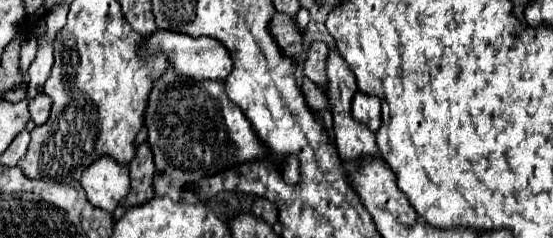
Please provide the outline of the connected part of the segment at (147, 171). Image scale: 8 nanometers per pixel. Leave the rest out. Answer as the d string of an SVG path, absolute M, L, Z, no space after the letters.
M141 143L137 147L137 155L129 165L129 173L131 173L131 191L121 201L121 205L113 211L113 219L121 219L121 215L125 215L131 207L143 205L155 197L151 187L155 165L153 165L151 147L147 143Z

